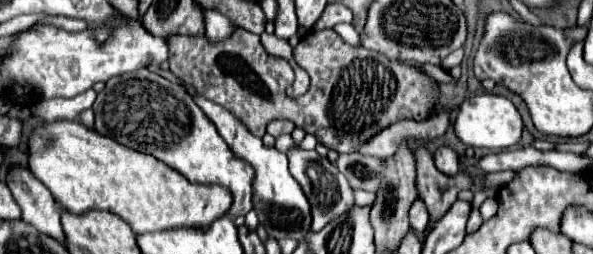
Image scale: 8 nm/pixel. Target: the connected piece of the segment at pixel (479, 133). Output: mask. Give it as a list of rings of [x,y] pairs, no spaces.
[[[488,92],[466,98],[460,104],[458,116],[454,120],[454,132],[466,146],[490,148],[490,150],[514,146],[522,136],[522,128],[524,128],[522,118],[520,118],[518,110],[514,108],[514,104],[504,96],[496,96],[496,94],[488,94]]]

